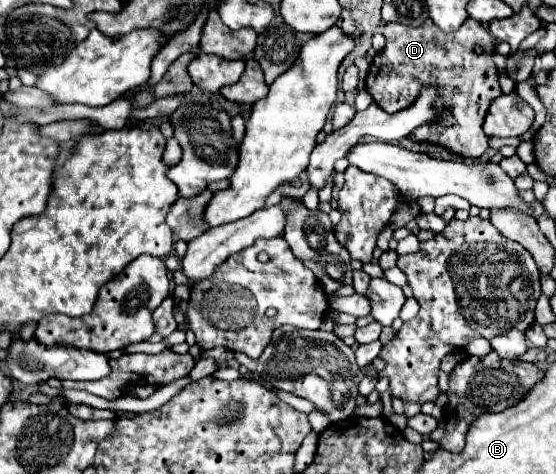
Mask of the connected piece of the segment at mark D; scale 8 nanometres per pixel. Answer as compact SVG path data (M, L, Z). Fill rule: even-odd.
M468 18L454 34L444 34L430 22L420 28L386 24L382 34L386 36L386 46L374 56L366 76L366 90L372 94L374 102L386 112L398 112L416 100L422 84L436 82L454 90L454 106L446 106L450 108L446 110L446 122L440 116L432 126L416 130L414 138L442 144L460 156L480 158L488 148L488 136L482 132L486 108L490 100L502 94L498 70L490 58L496 46L490 32L486 32L480 22ZM476 46L484 48L484 54L476 54Z

